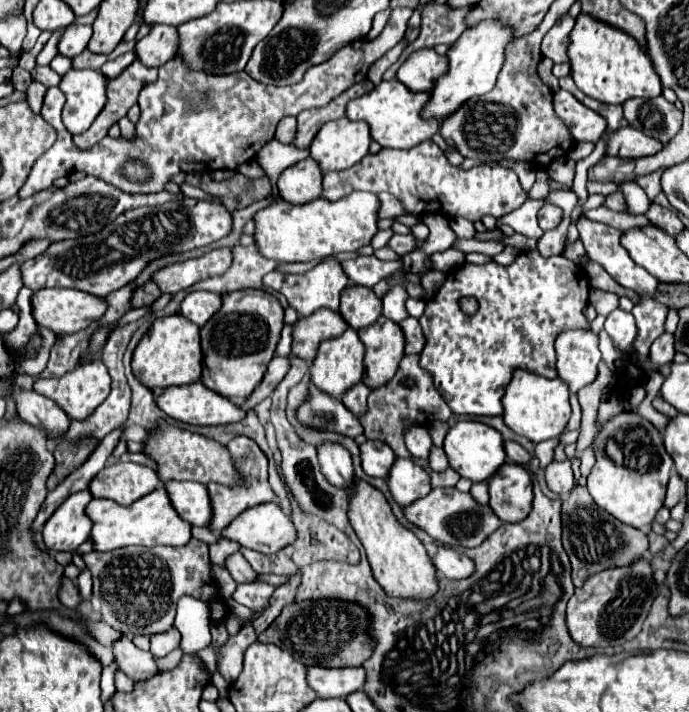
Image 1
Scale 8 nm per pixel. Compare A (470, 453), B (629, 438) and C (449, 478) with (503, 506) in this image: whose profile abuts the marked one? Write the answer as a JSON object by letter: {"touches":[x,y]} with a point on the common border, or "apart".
{"A":{"touches":[496,470]},"B":"apart","C":"apart"}

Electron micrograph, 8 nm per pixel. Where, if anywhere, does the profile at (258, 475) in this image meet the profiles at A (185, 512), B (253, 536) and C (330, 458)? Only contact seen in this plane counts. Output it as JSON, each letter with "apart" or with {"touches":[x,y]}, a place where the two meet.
{"A":{"touches":[211,505]},"B":{"touches":[241,513]},"C":"apart"}

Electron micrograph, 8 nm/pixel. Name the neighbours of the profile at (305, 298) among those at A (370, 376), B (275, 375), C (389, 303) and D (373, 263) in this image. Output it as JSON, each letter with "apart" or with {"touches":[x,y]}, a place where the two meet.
{"A":"apart","B":"apart","C":"apart","D":{"touches":[345,272]}}

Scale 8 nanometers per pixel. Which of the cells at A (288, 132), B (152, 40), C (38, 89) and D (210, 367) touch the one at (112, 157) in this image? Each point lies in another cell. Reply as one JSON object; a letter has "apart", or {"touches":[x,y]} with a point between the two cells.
{"A":{"touches":[279,122]},"B":{"touches":[168,60]},"C":{"touches":[42,101]},"D":"apart"}

